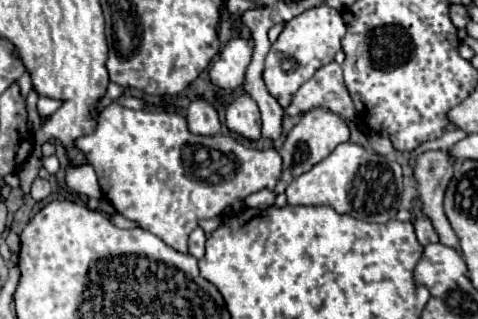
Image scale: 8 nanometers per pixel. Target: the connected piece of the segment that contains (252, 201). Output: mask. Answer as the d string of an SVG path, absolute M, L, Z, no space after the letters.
M265 188L248 196L244 201L247 207L263 209L272 206L275 199L274 190Z

